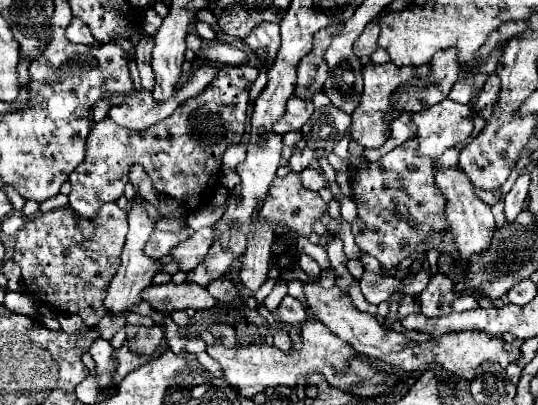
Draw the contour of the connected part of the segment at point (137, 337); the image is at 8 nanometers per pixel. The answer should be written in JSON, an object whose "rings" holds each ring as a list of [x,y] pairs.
{"rings":[[[126,325],[126,335],[128,335],[128,343],[130,343],[132,351],[144,353],[150,357],[154,353],[154,349],[160,345],[164,331],[158,325],[152,325],[152,327]]]}

